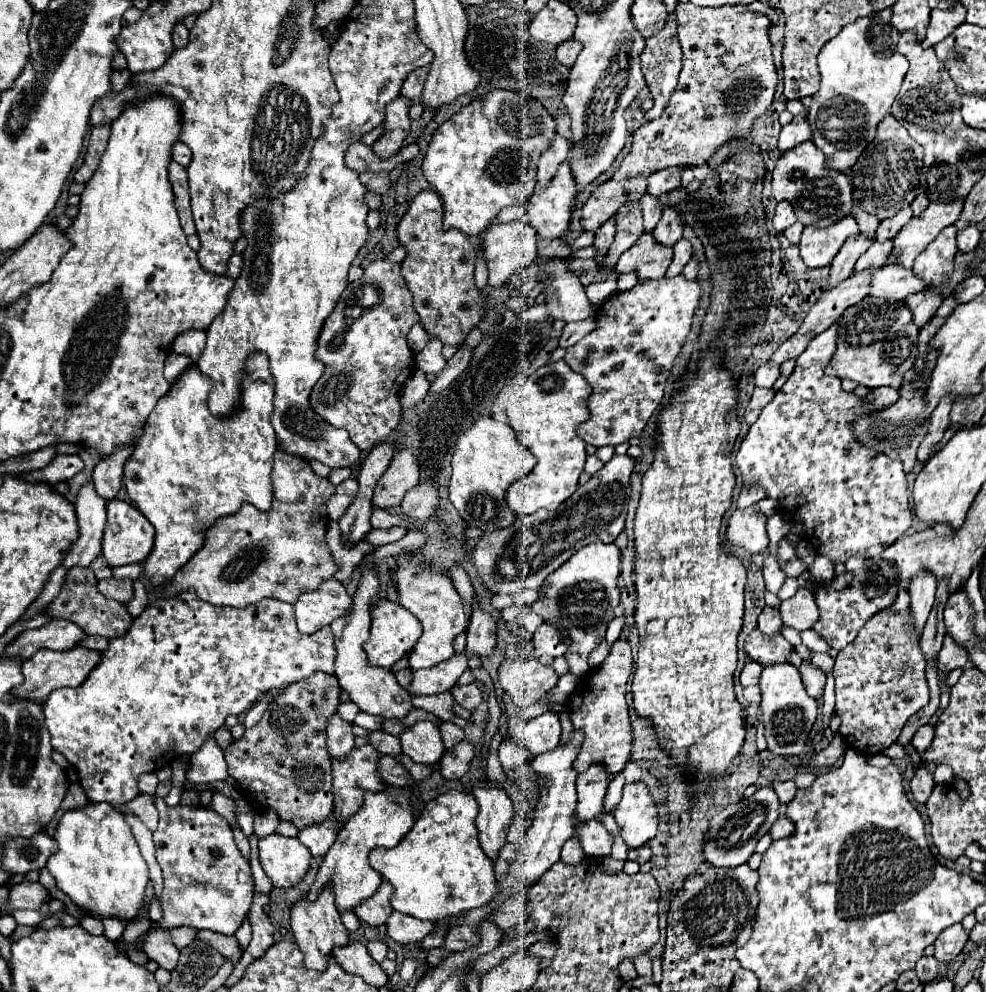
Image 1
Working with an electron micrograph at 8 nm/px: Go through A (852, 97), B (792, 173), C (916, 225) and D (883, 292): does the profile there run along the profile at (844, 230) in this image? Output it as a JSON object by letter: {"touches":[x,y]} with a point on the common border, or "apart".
{"A":"apart","B":{"touches":[828,225]},"C":"apart","D":"apart"}

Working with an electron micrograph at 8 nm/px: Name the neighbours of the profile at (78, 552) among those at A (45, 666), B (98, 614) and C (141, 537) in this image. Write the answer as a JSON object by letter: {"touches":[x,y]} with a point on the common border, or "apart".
{"A":"apart","B":{"touches":[78,565]},"C":{"touches":[104,527]}}

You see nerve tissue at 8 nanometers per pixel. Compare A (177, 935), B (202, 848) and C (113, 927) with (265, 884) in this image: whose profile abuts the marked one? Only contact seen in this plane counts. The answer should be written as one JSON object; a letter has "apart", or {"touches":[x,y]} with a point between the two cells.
{"A":"apart","B":{"touches":[252,877]},"C":"apart"}

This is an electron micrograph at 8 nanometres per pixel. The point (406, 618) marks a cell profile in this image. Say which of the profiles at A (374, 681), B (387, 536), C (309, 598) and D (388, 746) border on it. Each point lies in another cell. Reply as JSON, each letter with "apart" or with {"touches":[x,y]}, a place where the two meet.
{"A":{"touches":[368,637]},"B":"apart","C":"apart","D":"apart"}

